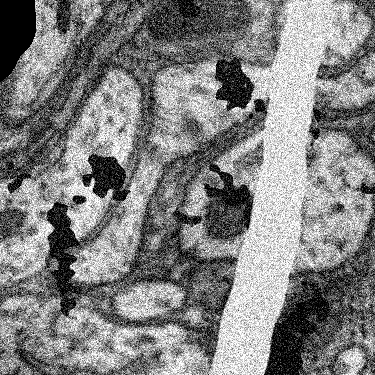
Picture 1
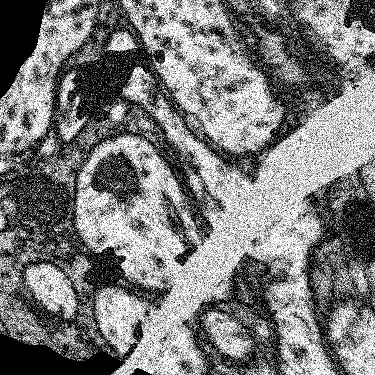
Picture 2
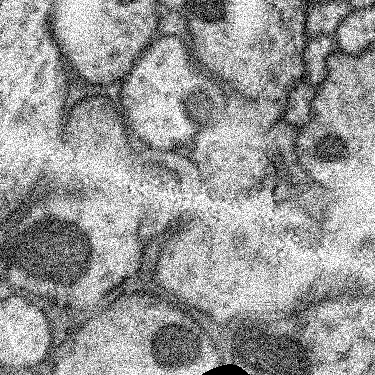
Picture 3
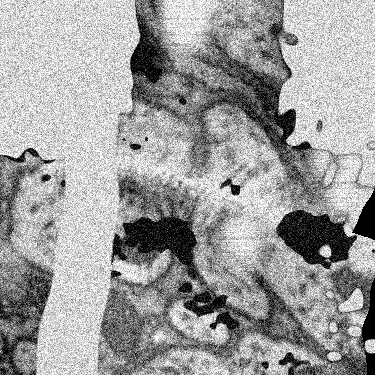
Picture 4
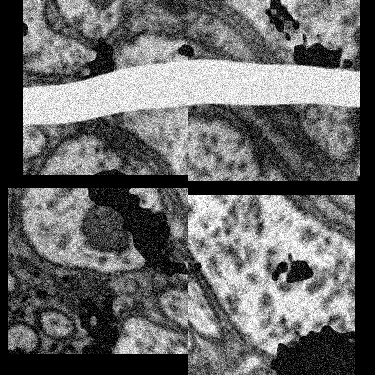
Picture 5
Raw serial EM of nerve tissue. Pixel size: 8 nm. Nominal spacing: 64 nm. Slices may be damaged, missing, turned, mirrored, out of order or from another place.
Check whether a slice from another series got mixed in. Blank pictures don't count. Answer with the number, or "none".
3

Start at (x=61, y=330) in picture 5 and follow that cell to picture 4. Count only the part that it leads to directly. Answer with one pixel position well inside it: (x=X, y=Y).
(x=29, y=358)

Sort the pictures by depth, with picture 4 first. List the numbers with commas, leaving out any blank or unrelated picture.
4, 1, 2, 5

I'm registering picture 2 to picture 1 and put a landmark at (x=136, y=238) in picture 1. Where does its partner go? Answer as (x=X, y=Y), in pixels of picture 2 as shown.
(x=130, y=94)

